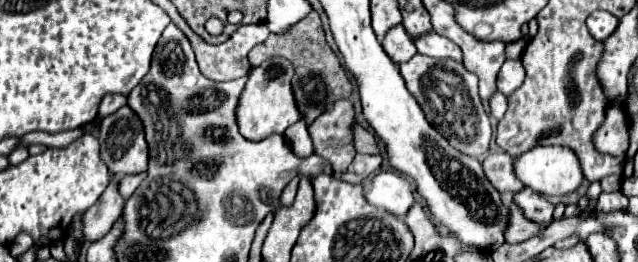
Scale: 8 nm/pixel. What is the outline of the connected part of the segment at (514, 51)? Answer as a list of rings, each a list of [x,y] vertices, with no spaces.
[[[521,38],[521,40],[510,43],[506,46],[506,58],[507,59],[518,59],[522,56],[522,53],[526,47],[526,40]]]

